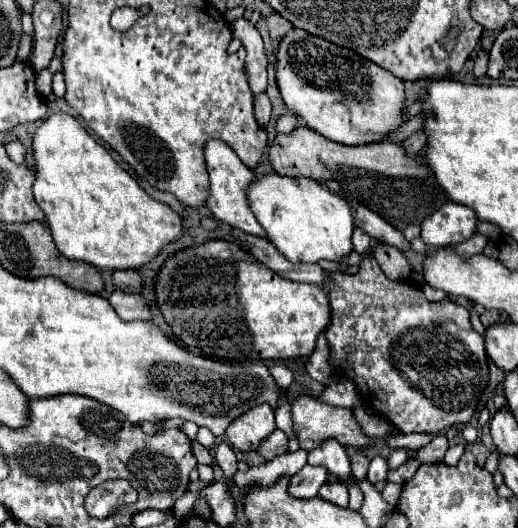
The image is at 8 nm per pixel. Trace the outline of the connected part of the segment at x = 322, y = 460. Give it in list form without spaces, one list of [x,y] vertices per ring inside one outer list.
[[[332,439],[308,453],[308,465],[324,467],[328,473],[336,475],[340,479],[340,483],[344,483],[344,485],[352,479],[350,459],[346,455],[346,449]]]

